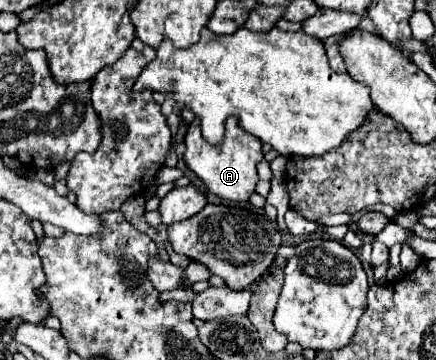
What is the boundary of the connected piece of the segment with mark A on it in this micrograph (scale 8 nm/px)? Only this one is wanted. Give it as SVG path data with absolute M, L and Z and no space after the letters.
M234 117L226 121L226 139L222 145L212 147L204 141L200 133L200 123L198 119L190 123L186 139L184 139L186 151L184 151L184 161L192 173L196 173L198 179L204 181L208 191L224 201L234 201L234 203L248 203L250 195L256 191L256 183L260 181L256 173L256 165L264 159L262 153L262 141L250 133L246 133Z

